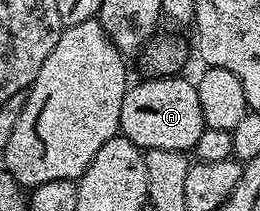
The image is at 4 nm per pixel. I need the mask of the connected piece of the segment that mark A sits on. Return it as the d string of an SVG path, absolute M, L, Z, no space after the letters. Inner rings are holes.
M184 75L148 77L131 86L122 99L120 133L131 139L141 151L195 150L202 131L206 128L202 119L202 103L198 103L196 81L187 81Z

